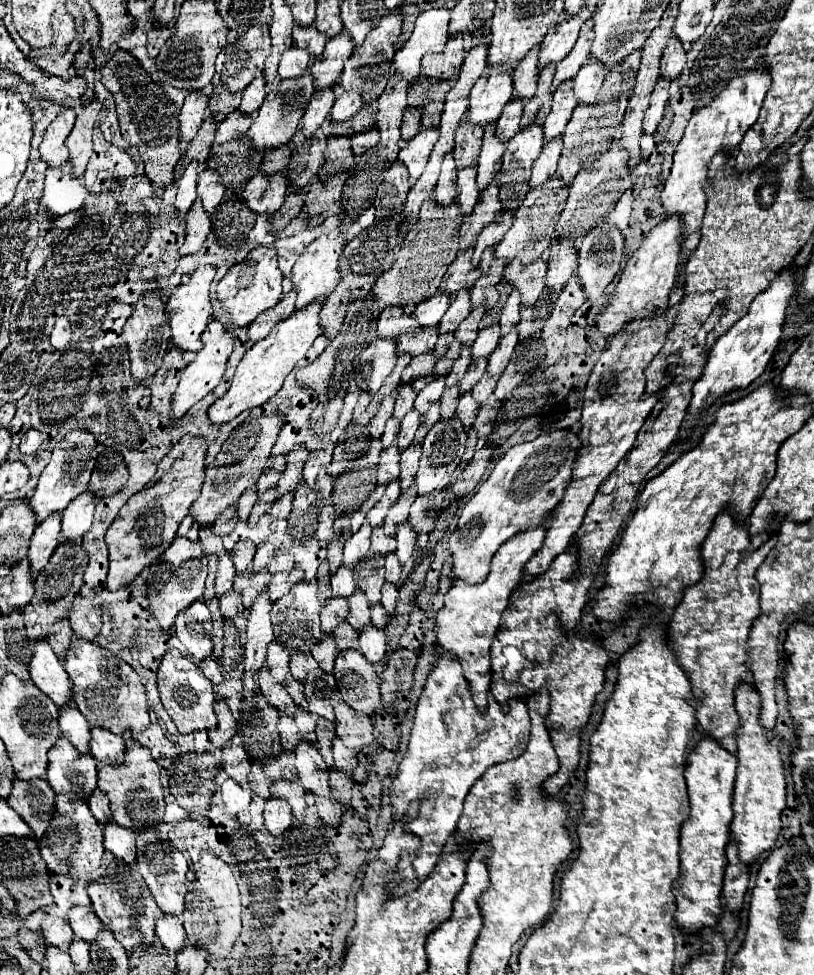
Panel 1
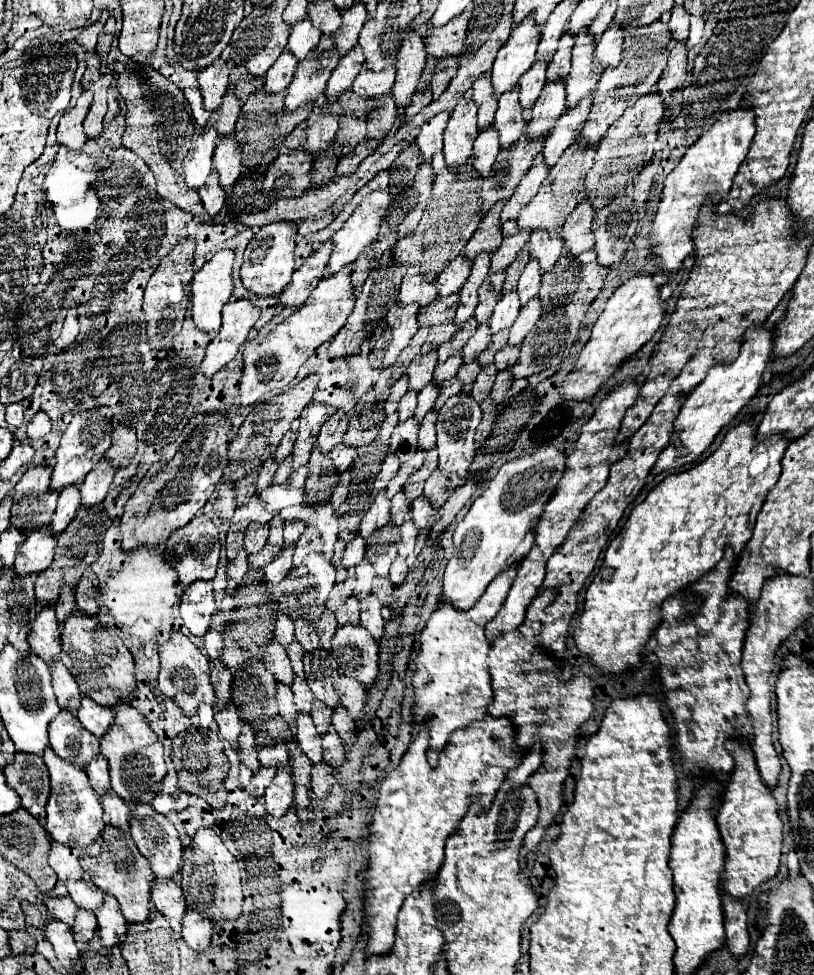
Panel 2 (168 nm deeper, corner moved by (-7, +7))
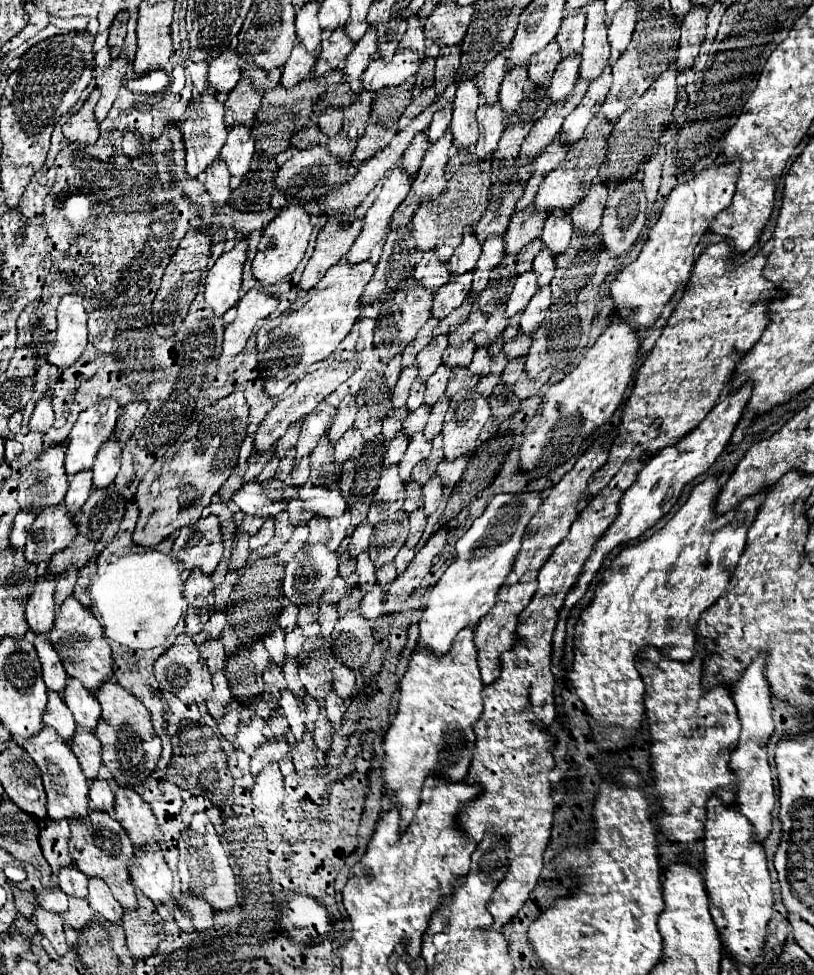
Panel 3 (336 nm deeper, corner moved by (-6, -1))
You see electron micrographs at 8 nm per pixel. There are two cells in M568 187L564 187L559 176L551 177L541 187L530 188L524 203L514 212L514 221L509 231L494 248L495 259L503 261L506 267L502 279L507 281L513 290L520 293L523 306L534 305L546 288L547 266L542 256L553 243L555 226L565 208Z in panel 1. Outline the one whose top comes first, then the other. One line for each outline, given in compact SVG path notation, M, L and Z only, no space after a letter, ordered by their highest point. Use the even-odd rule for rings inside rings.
M557 175L541 187L530 188L524 203L514 212L514 221L509 231L505 232L503 239L494 248L495 259L505 264L512 263L513 260L531 264L534 260L542 258L553 243L555 226L565 208L567 196L568 187L564 187L563 181Z
M542 258L534 260L531 264L522 264L520 260L513 260L512 263L506 264L502 279L520 293L523 306L534 305L546 288L544 282L547 266Z

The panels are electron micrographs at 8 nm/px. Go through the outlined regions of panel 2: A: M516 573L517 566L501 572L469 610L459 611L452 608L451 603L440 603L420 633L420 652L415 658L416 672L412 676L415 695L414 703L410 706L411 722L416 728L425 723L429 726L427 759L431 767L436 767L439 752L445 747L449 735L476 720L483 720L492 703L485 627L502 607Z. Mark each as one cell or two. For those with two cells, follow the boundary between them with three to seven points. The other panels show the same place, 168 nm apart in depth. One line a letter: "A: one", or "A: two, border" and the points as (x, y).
A: one

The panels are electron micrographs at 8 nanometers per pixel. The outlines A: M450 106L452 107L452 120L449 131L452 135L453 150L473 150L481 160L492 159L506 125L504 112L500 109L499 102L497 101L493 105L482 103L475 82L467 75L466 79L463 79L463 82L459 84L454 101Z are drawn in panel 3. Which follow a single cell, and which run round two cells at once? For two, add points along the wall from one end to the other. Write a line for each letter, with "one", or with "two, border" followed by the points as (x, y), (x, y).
A: two, border (481, 102), (475, 112), (479, 135), (473, 149)

